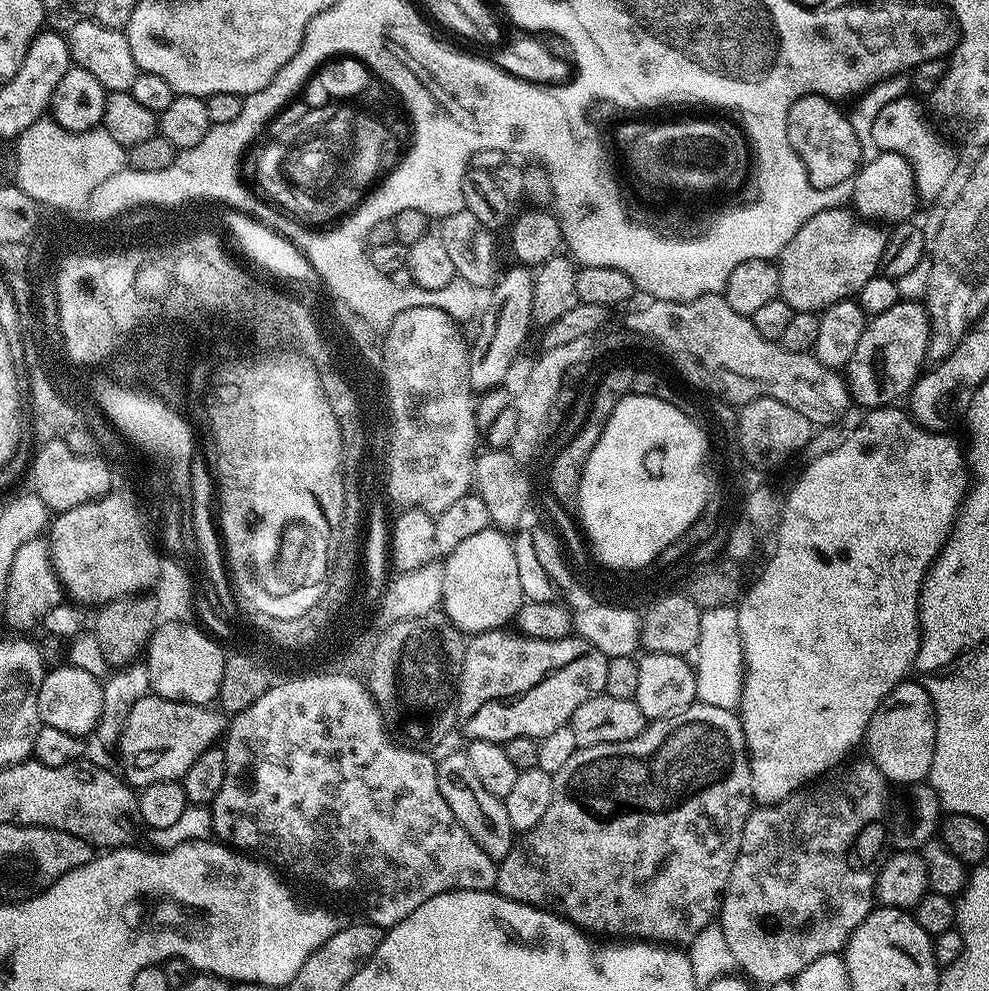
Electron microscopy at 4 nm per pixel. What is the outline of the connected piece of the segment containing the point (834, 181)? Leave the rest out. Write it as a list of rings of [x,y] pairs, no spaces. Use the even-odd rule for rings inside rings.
[[[803,96],[794,102],[794,106],[790,106],[789,120],[786,123],[790,146],[818,188],[833,188],[851,181],[858,171],[856,151],[859,150],[861,141],[852,129],[851,119],[845,113],[843,116],[836,108],[839,107],[826,96]]]

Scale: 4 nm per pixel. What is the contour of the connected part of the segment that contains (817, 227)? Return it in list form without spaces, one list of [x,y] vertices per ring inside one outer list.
[[[841,206],[839,208],[828,208],[824,212],[814,214],[814,218],[810,218],[802,227],[800,227],[800,229],[797,230],[794,234],[794,238],[790,238],[788,245],[785,246],[779,254],[778,267],[780,269],[780,296],[797,312],[815,313],[819,313],[821,310],[829,308],[832,304],[838,303],[839,300],[855,297],[862,290],[862,286],[866,286],[866,282],[870,282],[870,278],[877,275],[882,250],[886,246],[887,241],[888,237],[883,227],[877,226],[871,222],[861,222],[847,207]]]

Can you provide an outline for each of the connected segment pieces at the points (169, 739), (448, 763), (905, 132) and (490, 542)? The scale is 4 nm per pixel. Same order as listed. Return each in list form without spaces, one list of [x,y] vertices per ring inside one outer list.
[[[155,694],[146,695],[135,702],[121,732],[118,751],[120,764],[124,767],[123,779],[136,790],[156,780],[180,780],[186,770],[194,766],[197,758],[213,747],[225,732],[225,713],[215,707],[183,704],[180,700],[167,700]]]
[[[458,751],[445,761],[437,763],[436,777],[438,778],[438,790],[442,798],[446,798],[446,806],[454,810],[454,818],[486,850],[486,854],[491,860],[497,862],[503,860],[505,854],[512,849],[514,843],[514,833],[510,826],[510,818],[506,814],[506,806],[501,797],[488,793],[482,787],[482,781],[474,774],[474,769],[470,767],[470,758],[467,751]]]
[[[907,95],[884,106],[880,111],[878,121],[878,136],[880,132],[879,149],[904,157],[910,165],[917,199],[924,204],[935,203],[949,184],[958,166],[955,150],[926,124],[922,112],[923,106],[917,97]]]
[[[489,526],[482,534],[466,538],[458,550],[447,553],[443,561],[443,615],[465,634],[491,632],[505,627],[525,603],[522,582],[518,582],[518,562],[514,562],[512,540],[503,531]]]

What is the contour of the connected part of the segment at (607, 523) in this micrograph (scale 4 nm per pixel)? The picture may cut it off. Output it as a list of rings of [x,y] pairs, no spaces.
[[[649,394],[623,395],[620,397],[618,406],[614,406],[614,410],[606,422],[602,438],[598,438],[598,442],[586,462],[584,473],[582,474],[582,482],[580,483],[580,503],[578,505],[580,516],[578,515],[578,520],[582,525],[582,532],[586,537],[587,543],[593,543],[596,546],[596,550],[600,553],[600,557],[603,557],[604,561],[608,561],[608,564],[612,565],[644,564],[644,561],[648,560],[649,557],[655,556],[656,552],[663,553],[666,547],[670,546],[693,527],[695,521],[701,516],[704,504],[708,500],[704,497],[705,478],[700,475],[701,453],[704,452],[704,448],[704,439],[701,439],[700,431],[697,431],[693,424],[688,423],[686,414],[668,402],[652,397]]]

